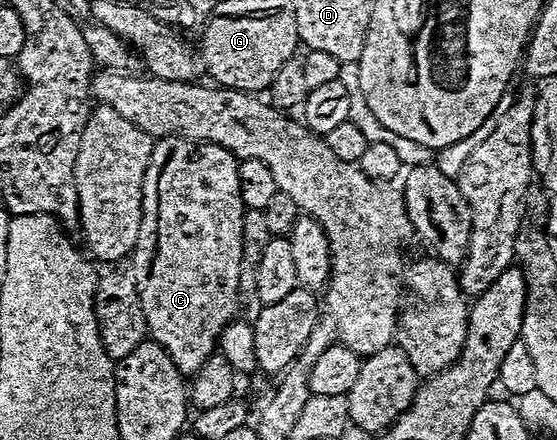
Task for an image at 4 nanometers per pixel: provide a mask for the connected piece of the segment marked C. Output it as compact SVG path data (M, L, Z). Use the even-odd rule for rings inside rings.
M159 138L152 148L152 160L148 160L148 172L144 176L142 189L142 219L140 220L140 236L134 245L132 277L136 284L136 292L140 296L140 304L144 308L144 320L149 337L176 364L183 376L192 376L219 349L219 338L227 325L235 321L239 313L238 281L240 280L240 256L242 255L242 215L244 207L240 196L240 176L238 175L239 159L223 146L211 142L189 142L187 138Z

